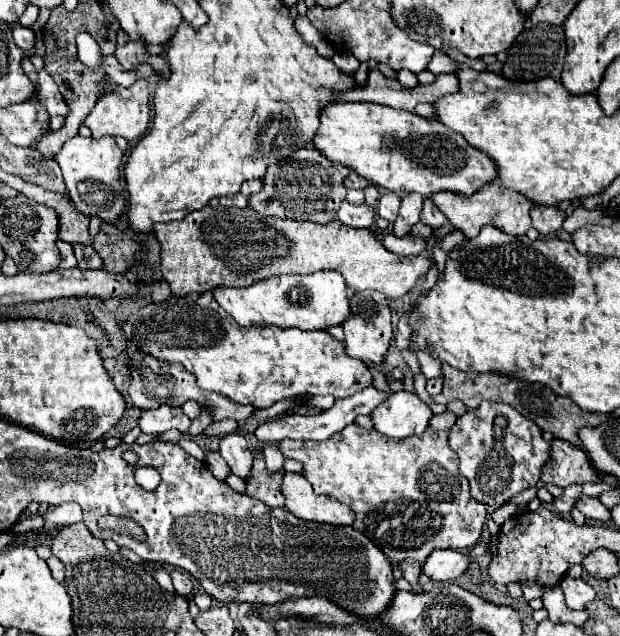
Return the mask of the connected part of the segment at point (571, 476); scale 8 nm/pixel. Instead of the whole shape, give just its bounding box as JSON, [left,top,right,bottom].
[541,440,599,486]

